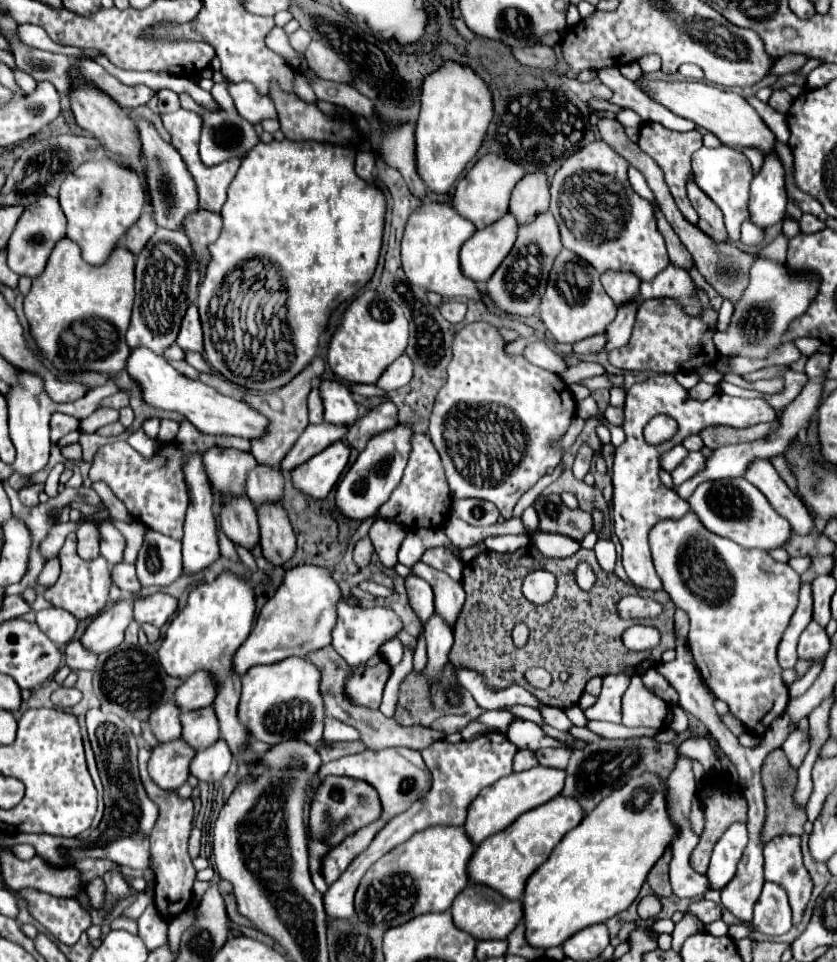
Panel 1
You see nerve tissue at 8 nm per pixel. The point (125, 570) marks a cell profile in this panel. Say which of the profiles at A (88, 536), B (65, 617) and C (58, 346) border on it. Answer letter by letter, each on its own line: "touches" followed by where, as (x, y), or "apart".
A: apart
B: apart
C: apart

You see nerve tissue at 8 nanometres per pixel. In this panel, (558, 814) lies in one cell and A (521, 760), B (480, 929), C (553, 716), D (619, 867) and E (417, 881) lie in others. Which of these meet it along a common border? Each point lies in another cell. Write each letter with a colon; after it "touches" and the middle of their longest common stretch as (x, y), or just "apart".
A: apart
B: touches (496, 890)
C: apart
D: touches (550, 853)
E: touches (468, 863)

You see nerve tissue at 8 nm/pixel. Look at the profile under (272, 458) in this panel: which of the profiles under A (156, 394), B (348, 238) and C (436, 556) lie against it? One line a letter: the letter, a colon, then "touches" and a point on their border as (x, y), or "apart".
A: touches (263, 415)
B: touches (287, 382)
C: apart

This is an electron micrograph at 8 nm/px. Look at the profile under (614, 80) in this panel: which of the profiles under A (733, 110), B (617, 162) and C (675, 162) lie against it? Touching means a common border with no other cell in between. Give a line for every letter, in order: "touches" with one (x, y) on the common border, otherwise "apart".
A: touches (666, 108)
B: apart
C: touches (667, 127)

